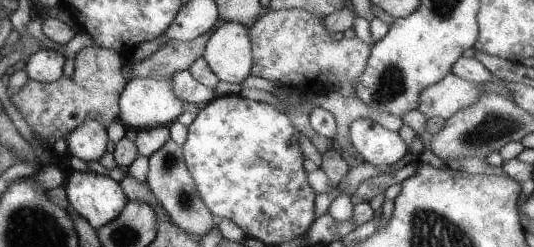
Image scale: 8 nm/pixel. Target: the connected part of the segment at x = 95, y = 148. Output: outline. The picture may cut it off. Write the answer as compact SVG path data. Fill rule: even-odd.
M101 121L85 122L68 136L68 152L85 162L98 161L107 148L108 129Z

